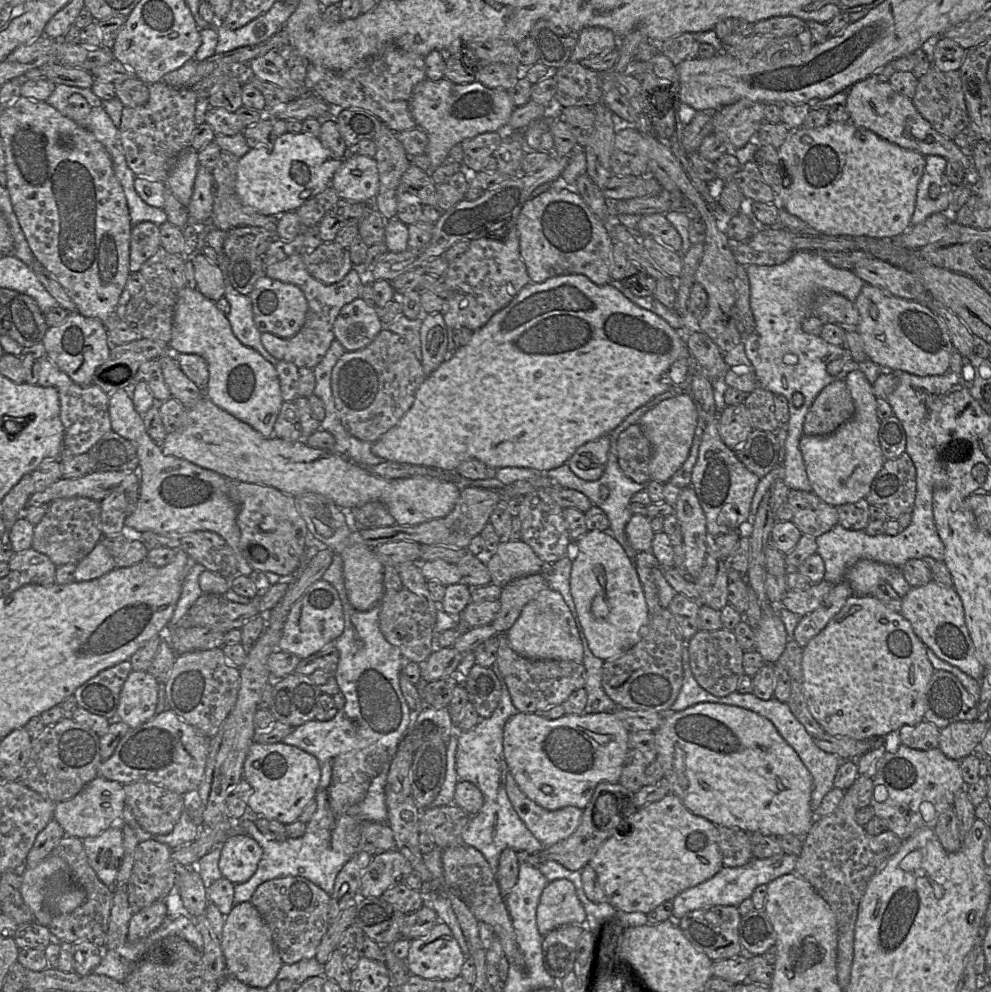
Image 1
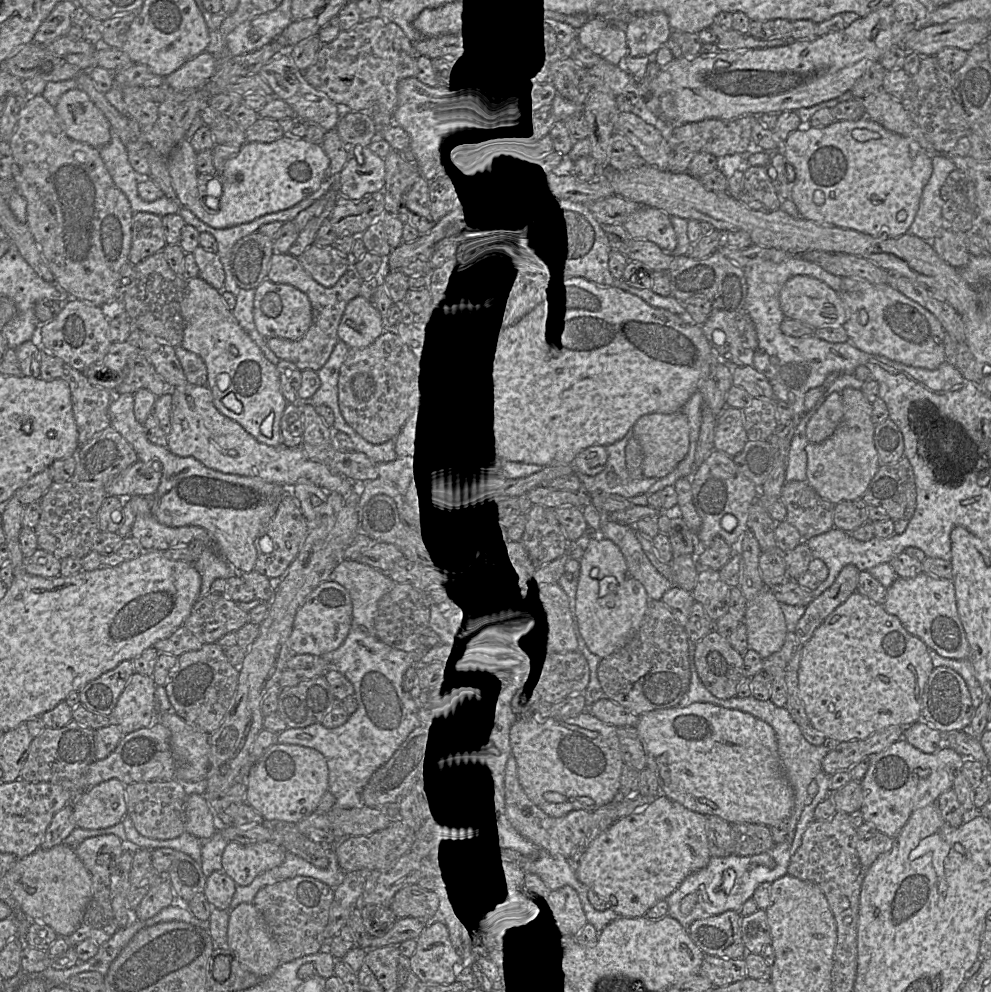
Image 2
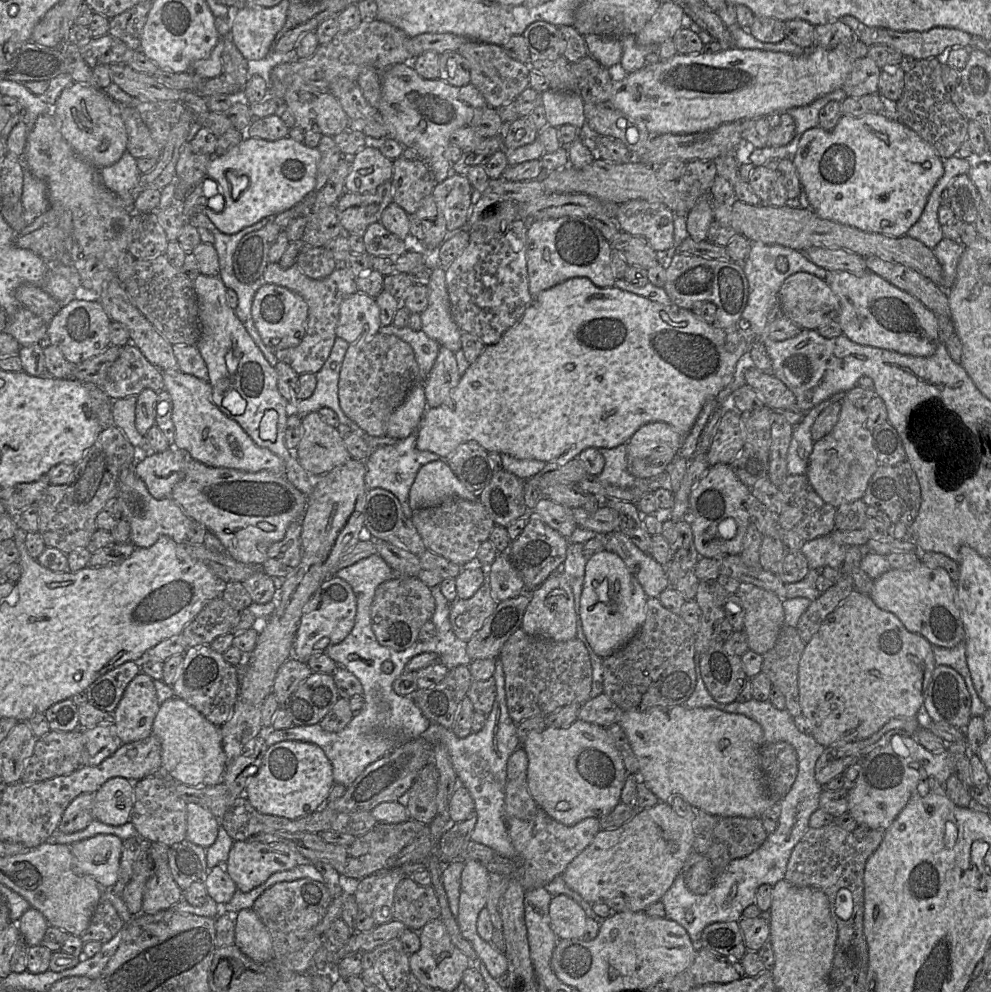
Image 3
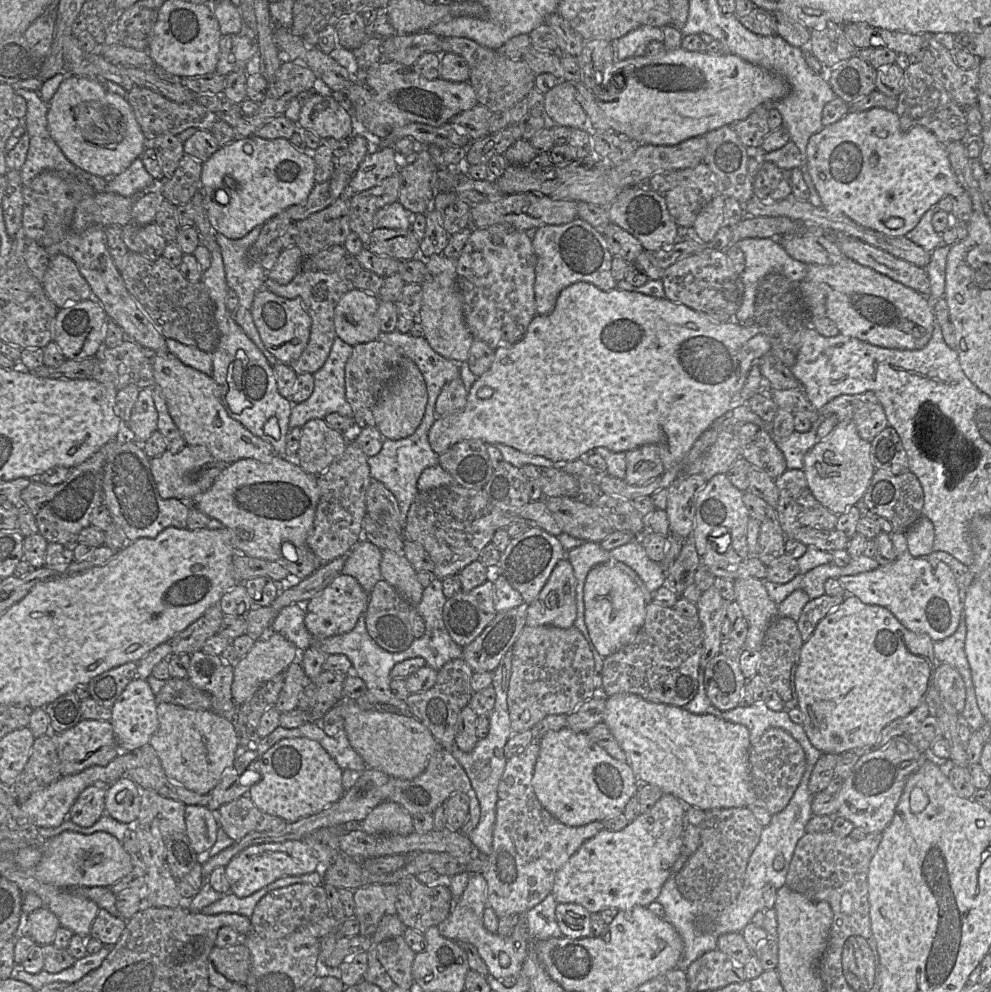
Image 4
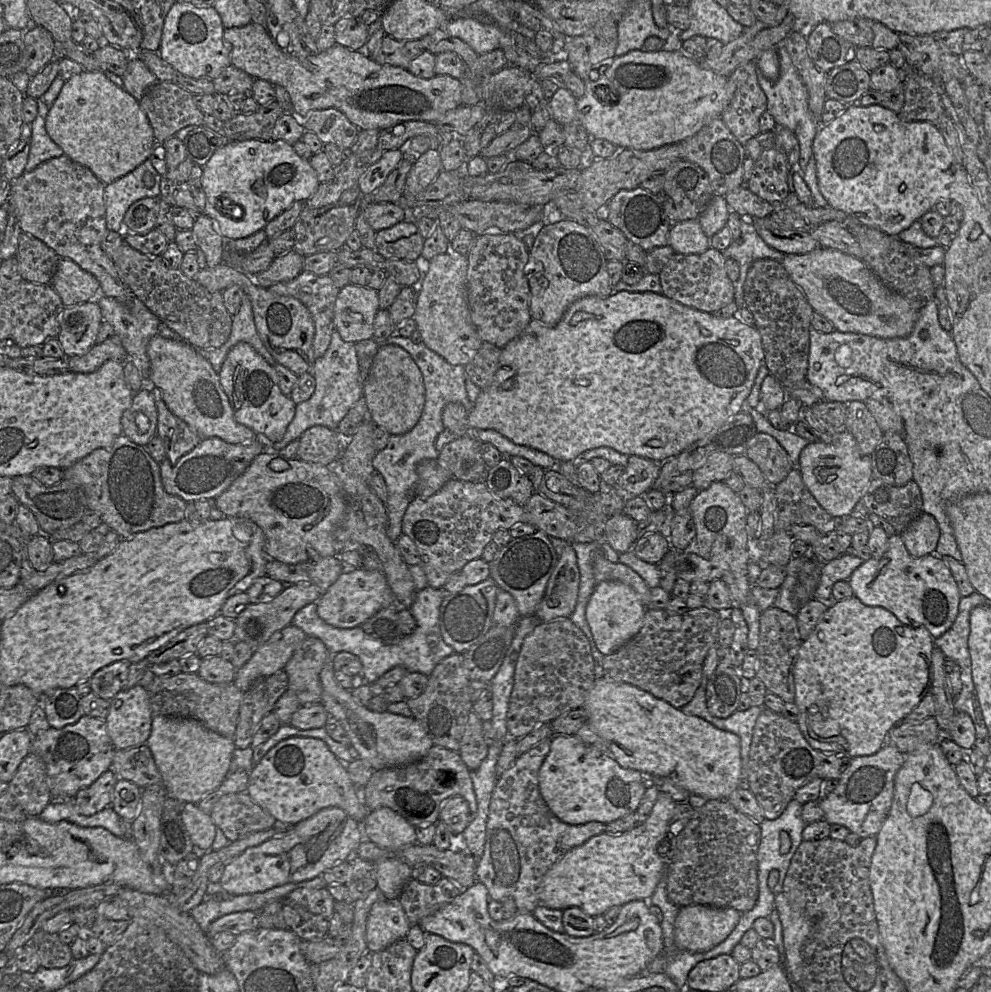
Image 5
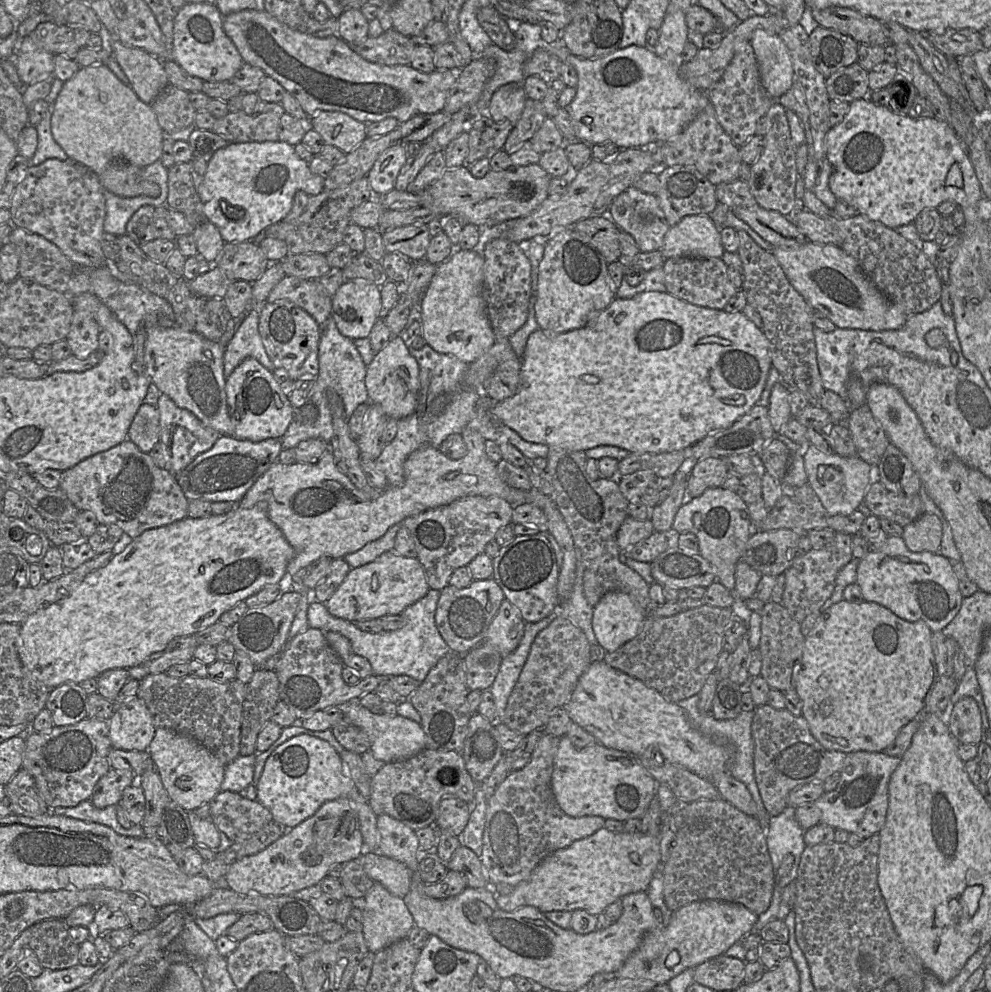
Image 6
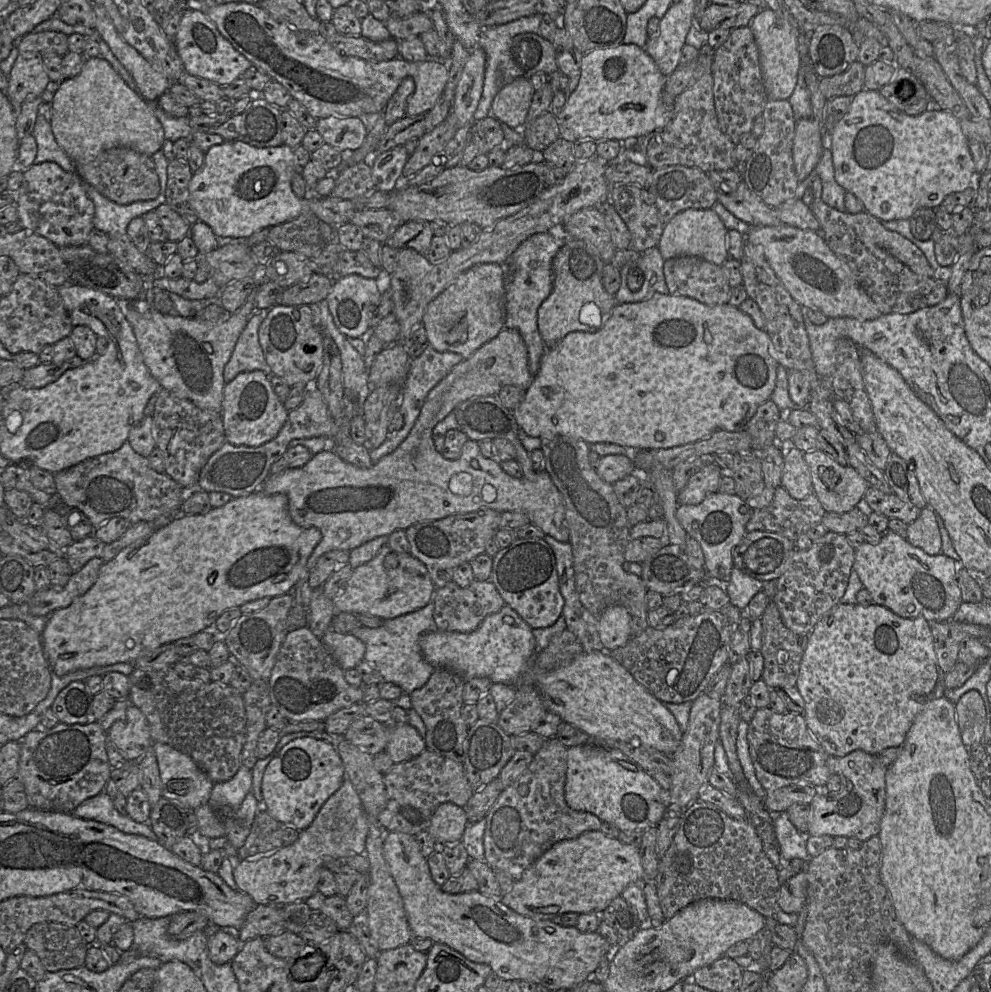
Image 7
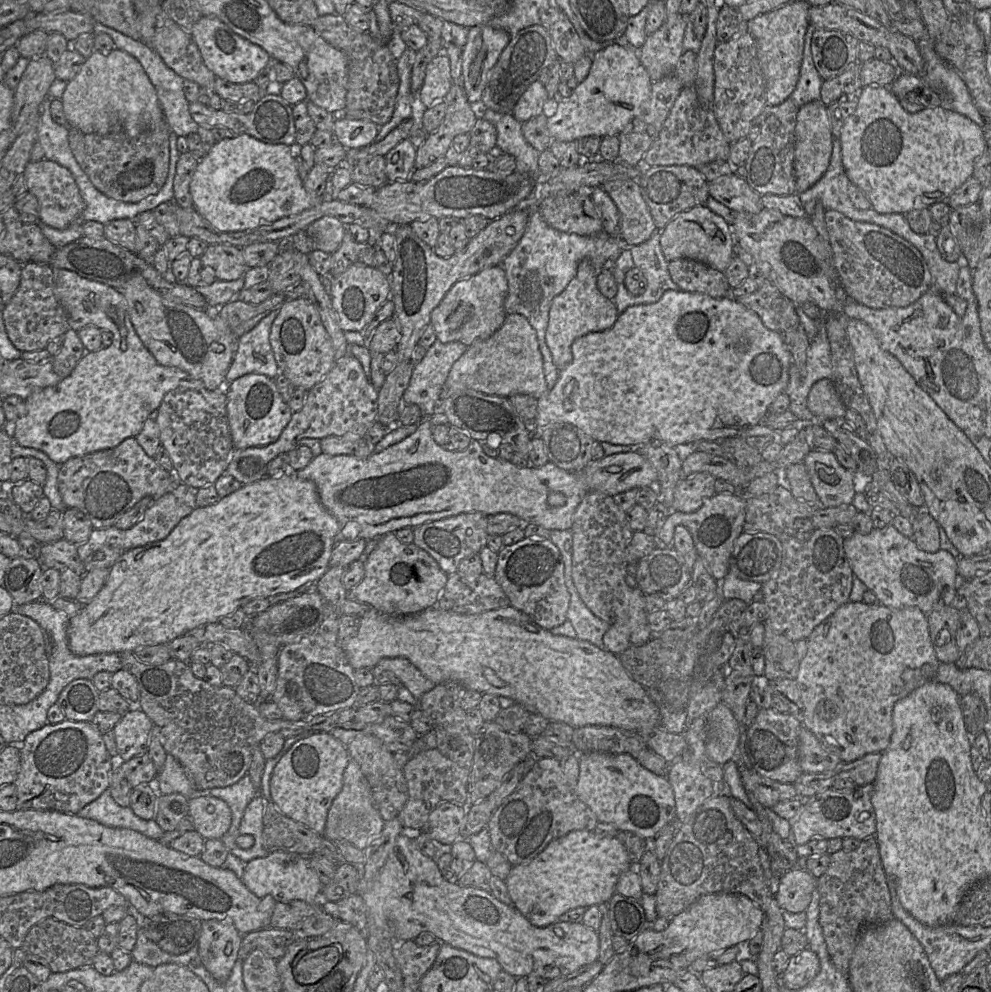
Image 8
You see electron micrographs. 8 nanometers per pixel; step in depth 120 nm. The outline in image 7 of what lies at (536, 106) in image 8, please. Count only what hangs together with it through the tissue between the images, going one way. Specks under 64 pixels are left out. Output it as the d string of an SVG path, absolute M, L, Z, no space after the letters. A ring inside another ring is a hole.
M517 79L503 86L493 99L491 114L501 123L521 130L536 91L530 80Z

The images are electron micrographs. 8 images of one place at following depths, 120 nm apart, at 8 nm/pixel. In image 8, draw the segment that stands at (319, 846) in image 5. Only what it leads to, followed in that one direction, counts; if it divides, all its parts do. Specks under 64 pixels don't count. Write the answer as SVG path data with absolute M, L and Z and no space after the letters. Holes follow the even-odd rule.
M350 760L343 775L341 792L331 803L323 836L330 841L347 841L356 848L364 850L384 828L385 821L376 809L369 784L359 764ZM271 851L263 858L246 863L242 881L257 897L272 896L277 903L289 903L302 900L315 903L321 900L323 886L317 873L310 867L309 858L286 851Z

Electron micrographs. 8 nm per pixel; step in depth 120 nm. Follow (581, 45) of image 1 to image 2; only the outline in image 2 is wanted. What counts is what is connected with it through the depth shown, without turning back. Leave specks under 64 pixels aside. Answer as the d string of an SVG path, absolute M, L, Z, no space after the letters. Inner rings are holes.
M591 17L577 33L577 41L610 64L618 65L628 55L624 28Z

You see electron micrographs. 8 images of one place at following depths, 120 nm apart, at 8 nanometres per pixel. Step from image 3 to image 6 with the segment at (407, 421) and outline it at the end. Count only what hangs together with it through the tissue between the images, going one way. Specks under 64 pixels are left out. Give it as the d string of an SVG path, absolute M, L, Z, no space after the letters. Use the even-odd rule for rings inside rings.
M404 334L394 336L375 354L367 366L365 386L369 402L379 405L388 418L400 420L416 411L420 389L419 365L409 352Z

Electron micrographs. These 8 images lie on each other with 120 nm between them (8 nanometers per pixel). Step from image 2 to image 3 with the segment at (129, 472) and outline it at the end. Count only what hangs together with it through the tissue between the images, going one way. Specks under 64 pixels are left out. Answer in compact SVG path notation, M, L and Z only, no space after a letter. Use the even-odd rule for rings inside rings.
M170 447L161 453L146 456L134 466L134 470L146 484L149 493L156 499L163 499L171 496L174 486L184 477L190 459L192 457L186 450Z

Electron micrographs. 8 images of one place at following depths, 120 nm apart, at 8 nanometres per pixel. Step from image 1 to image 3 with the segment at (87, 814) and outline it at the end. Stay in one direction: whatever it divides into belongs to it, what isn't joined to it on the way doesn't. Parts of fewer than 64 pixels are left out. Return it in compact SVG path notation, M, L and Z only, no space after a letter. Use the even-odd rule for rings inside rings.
M114 777L95 792L93 817L107 825L121 826L130 821L133 806L134 783Z

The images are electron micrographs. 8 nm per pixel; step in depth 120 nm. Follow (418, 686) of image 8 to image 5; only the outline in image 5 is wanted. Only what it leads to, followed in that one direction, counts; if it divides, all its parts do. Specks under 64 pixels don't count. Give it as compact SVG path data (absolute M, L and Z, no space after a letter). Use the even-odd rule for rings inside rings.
M426 588L417 591L413 604L408 608L416 620L417 626L413 633L404 635L399 642L392 645L368 635L361 626L354 628L336 628L325 623L317 614L316 602L309 603L299 609L291 624L300 628L306 636L320 639L331 655L339 652L349 652L356 655L362 663L360 681L373 685L388 670L401 666L408 672L419 672L429 676L435 666L444 658L455 653L454 649L443 640L440 625L440 606L447 593L442 588Z

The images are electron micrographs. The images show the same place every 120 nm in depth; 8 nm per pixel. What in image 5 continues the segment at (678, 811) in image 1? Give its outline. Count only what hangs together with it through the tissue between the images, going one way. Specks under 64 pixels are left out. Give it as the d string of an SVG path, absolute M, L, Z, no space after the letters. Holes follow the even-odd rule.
M660 792L648 819L621 834L606 831L591 837L585 843L569 850L546 872L539 887L539 906L565 910L578 907L587 915L604 915L614 906L623 906L634 900L648 901L664 875L666 865L658 854L658 846L668 835L671 819L675 814L676 801L667 792Z

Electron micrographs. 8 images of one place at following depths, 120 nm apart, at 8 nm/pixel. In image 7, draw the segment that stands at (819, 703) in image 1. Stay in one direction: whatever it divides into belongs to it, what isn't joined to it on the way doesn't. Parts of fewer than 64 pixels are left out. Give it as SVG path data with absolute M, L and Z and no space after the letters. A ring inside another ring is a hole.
M838 603L813 627L809 634L808 642L800 663L799 675L795 687L804 700L803 716L810 733L814 739L831 756L842 757L855 750L863 750L871 755L877 755L889 747L901 747L915 717L928 701L944 694L944 673L940 668L934 650L933 636L929 621L923 616L917 618L903 618L890 609L875 603L870 604L847 604Z

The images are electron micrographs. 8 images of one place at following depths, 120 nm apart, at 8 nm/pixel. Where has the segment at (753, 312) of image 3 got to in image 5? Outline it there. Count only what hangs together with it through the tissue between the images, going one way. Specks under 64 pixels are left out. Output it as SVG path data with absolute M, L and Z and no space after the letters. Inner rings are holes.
M741 217L741 238L734 240L722 253L726 259L734 259L739 265L739 278L735 282L734 302L738 309L744 308L743 286L752 263L759 259L772 259L782 262L782 252L770 247L759 236L752 220Z

